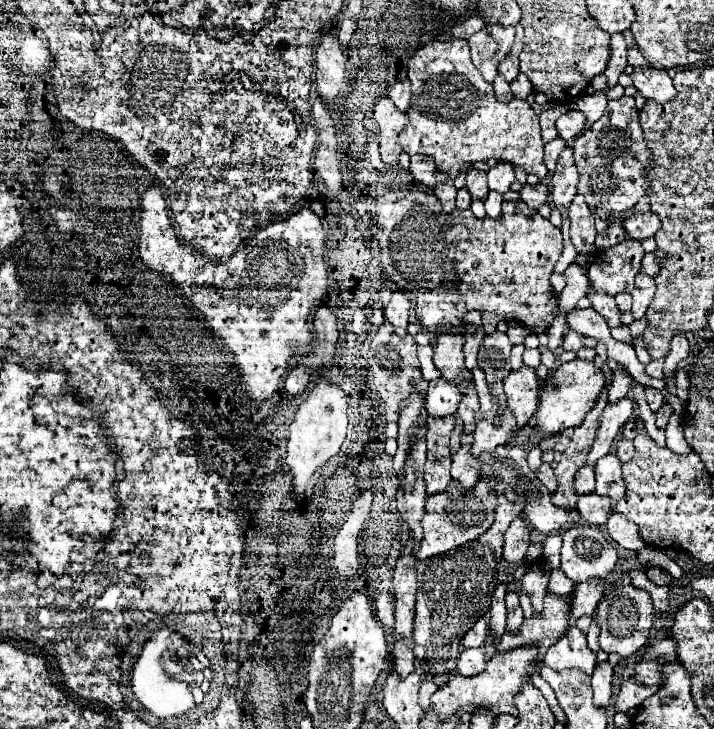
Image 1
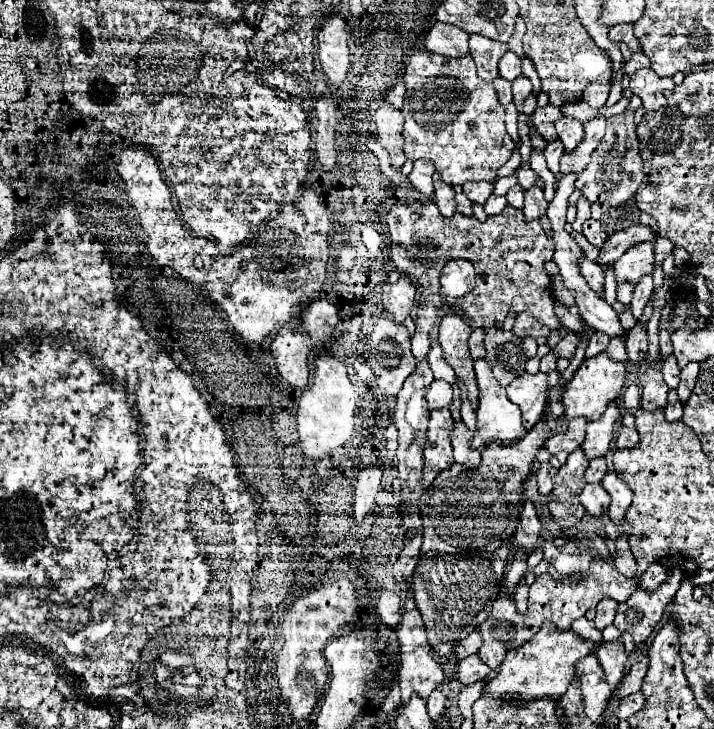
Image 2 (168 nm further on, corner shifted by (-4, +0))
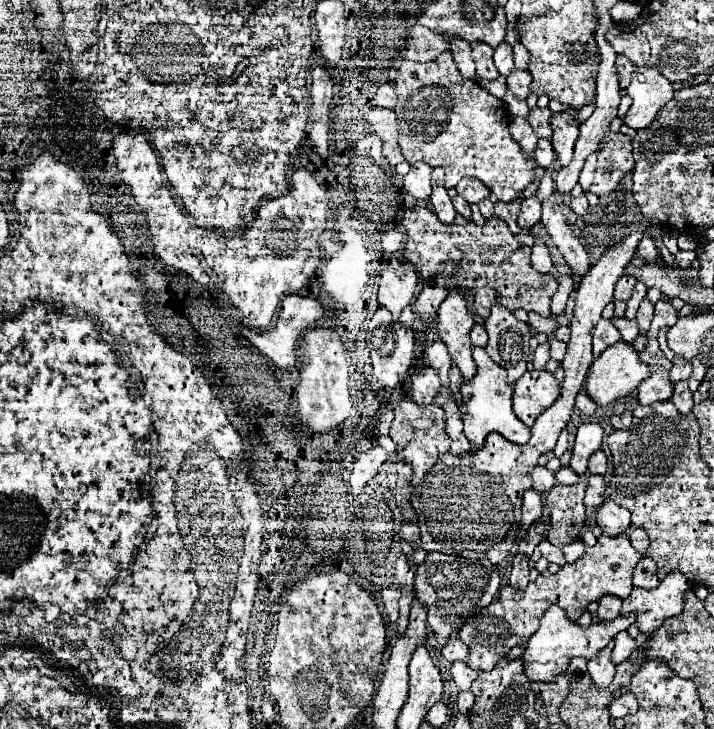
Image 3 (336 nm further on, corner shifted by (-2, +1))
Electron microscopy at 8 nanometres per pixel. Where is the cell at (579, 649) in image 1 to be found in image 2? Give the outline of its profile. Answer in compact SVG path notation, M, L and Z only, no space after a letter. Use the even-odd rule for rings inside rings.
M578 619L578 621L572 623L572 631L574 631L578 637L588 639L588 641L594 643L594 651L592 651L592 655L594 655L596 649L600 647L600 643L602 643L602 633L594 627L594 623L588 621L588 619Z

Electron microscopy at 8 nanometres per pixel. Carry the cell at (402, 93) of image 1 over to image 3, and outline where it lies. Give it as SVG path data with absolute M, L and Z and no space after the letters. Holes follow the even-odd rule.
M392 82L388 84L382 84L374 96L374 104L380 106L380 108L394 108L396 106L396 92L394 92L394 86Z

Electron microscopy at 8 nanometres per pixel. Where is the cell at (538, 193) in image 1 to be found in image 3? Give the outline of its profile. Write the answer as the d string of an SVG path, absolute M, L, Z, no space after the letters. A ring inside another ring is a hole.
M536 196L534 198L522 198L522 210L518 214L518 226L524 230L524 228L534 226L536 222L540 222L540 200Z

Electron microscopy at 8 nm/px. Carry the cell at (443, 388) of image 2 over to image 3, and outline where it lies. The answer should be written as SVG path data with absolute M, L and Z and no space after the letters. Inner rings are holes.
M418 364L414 368L412 380L410 380L410 398L416 404L430 404L440 390L438 372L434 372L428 364Z

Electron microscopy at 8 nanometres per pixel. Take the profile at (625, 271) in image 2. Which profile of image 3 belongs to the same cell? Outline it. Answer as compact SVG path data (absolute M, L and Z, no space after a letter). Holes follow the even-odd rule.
M644 236L644 238L642 238L636 254L638 254L640 258L648 260L648 262L656 262L656 260L658 260L658 248L656 248L656 244L654 244L654 240L652 240L650 236Z

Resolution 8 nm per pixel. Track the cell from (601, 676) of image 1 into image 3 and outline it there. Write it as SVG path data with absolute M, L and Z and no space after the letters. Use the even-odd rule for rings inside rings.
M620 632L616 638L614 638L614 650L612 650L612 662L614 664L620 664L624 660L628 660L628 656L638 648L636 640L628 636L628 632Z

